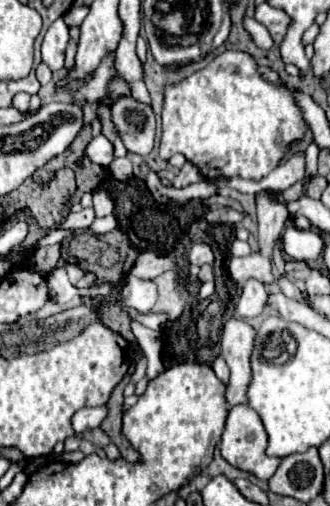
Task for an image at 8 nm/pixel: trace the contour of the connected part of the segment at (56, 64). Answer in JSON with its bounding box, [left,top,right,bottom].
[41,18,69,70]

